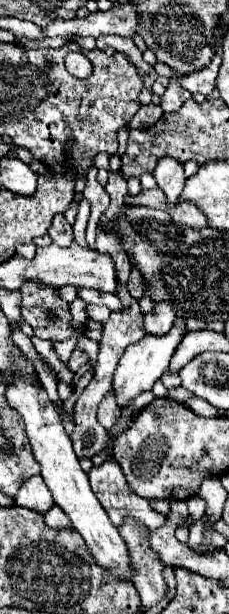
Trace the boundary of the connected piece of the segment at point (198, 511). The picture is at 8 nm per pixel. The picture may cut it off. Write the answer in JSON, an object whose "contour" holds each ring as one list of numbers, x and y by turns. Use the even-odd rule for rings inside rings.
{"contour":[[197,495,195,499,189,497,187,505,189,505,189,515,193,517,193,521,197,521,197,519,201,519,201,517,205,515,205,505,207,505,207,503,205,503,199,495]]}

